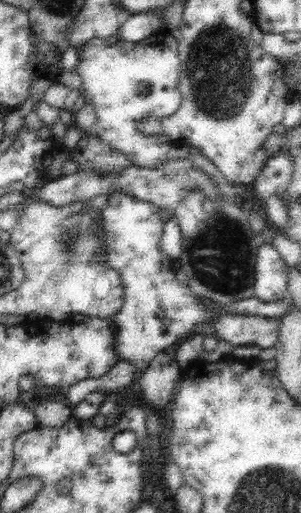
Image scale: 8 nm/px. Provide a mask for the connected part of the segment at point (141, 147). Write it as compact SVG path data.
M165 34L162 43L150 43L150 45L134 45L118 39L114 45L105 45L103 39L90 39L86 44L78 48L79 63L76 65L76 73L82 77L81 89L86 93L86 102L94 103L96 108L97 124L94 132L99 138L128 156L131 163L143 168L155 168L167 161L168 151L174 145L174 141L168 136L144 135L139 129L140 123L146 119L162 119L173 115L182 103L180 90L181 60L179 59L179 43L170 34Z

